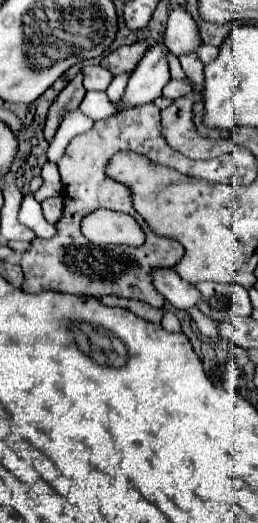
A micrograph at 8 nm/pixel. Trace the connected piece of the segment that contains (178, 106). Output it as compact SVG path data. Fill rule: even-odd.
M195 93L173 101L167 109L161 111L161 127L163 139L175 151L183 153L189 159L213 159L223 153L229 153L235 143L231 139L203 139L197 135L193 127L191 107L195 101ZM231 141L231 145L229 145Z

